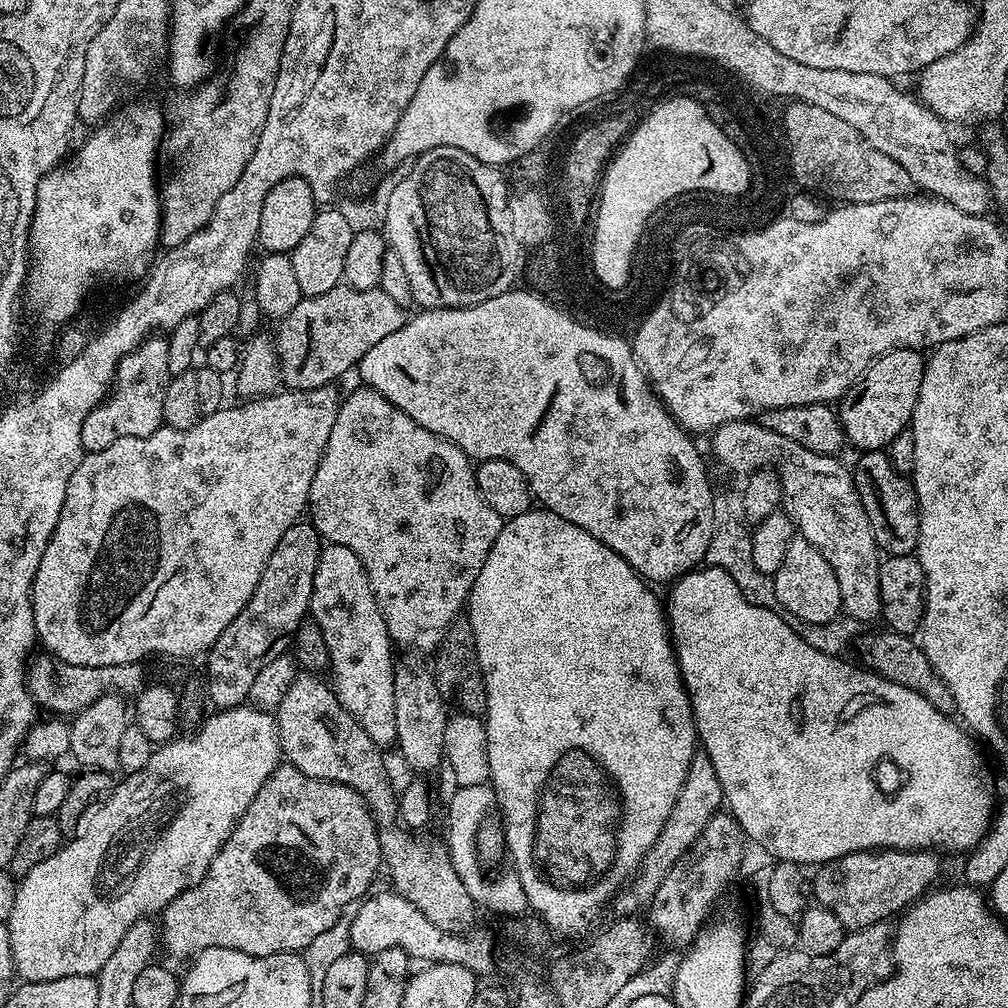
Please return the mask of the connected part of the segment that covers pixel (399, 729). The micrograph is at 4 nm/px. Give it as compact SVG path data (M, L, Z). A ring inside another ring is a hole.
M397 667L394 678L394 722L396 723L395 747L400 748L404 760L413 768L413 773L432 772L444 760L443 739L449 713L442 694L438 692L431 671L411 672L408 668Z

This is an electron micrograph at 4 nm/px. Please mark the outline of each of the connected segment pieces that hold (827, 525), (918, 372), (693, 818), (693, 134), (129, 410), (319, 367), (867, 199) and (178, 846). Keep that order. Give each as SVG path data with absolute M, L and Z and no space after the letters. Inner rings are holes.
M755 419L726 422L711 433L712 452L732 472L751 474L774 470L780 478L782 508L791 517L799 535L811 542L830 562L838 578L843 613L863 624L882 614L880 566L882 553L866 517L851 471L837 457L818 454L766 430Z
M896 348L872 361L867 372L838 401L840 424L844 427L844 435L849 445L860 448L856 450L884 450L896 435L911 425L914 406L918 402L918 390L922 386L925 363L925 353L915 348Z
M703 754L693 756L674 810L670 810L670 818L666 818L666 826L662 826L654 846L650 846L650 850L644 855L644 863L640 865L638 875L627 885L626 890L619 893L615 901L621 917L631 917L639 913L636 912L639 908L640 911L647 909L658 886L662 886L662 878L666 878L668 871L692 849L692 844L702 834L702 830L706 830L706 822L710 822L710 818L714 818L721 811L723 804L724 791L722 782L718 782L718 774L714 774L714 762L710 762L710 758Z
M678 101L667 105L656 117L648 120L645 128L638 133L631 133L619 145L602 177L594 223L590 228L590 255L594 274L608 288L619 289L626 285L626 270L632 252L634 230L642 223L642 217L648 216L648 211L656 208L660 199L664 199L665 194L682 191L680 184L720 184L722 190L736 190L736 184L740 184L742 180L744 168L742 162L736 160L736 151L728 145L726 137L720 136L717 128L712 128L711 122L704 120L704 112L699 112L696 103Z
M153 334L122 358L116 367L116 379L104 402L99 404L82 422L82 446L85 453L106 450L110 442L118 438L142 438L154 434L164 424L162 418L162 398L170 379L166 366L167 339Z
M341 286L334 290L326 290L326 294L301 298L298 306L290 310L283 320L279 321L277 332L274 332L276 356L280 359L280 379L283 387L301 392L311 388L322 388L331 385L332 380L344 376L359 365L360 359L370 350L370 346L378 346L382 338L394 334L406 322L406 308L394 302L381 288L358 290Z
M796 102L786 112L785 126L788 136L792 136L792 160L796 160L798 182L807 191L809 188L812 192L821 192L841 205L869 204L913 195L910 174L890 154L882 154L854 126L842 122L835 114L819 106Z
M241 706L216 710L211 714L213 716L193 736L182 737L183 735L181 735L179 738L169 740L167 744L159 745L153 751L150 762L146 762L146 766L142 766L142 770L127 773L123 777L124 781L121 784L119 781L113 787L110 798L106 798L106 802L101 808L96 809L87 817L79 834L73 835L71 839L61 844L57 852L50 854L50 858L46 858L46 862L38 862L38 866L34 866L34 870L27 872L17 883L14 910L10 910L7 927L10 950L13 952L15 975L21 976L19 978L21 981L33 984L34 982L50 982L54 978L70 978L71 976L95 977L96 973L102 970L102 966L106 966L110 954L114 954L118 942L122 942L126 930L130 930L130 926L134 926L134 922L155 917L155 912L156 915L163 913L164 907L170 902L174 902L174 898L178 898L178 894L182 894L187 888L202 882L206 870L210 870L210 862L214 862L218 850L224 845L226 838L230 838L236 821L242 818L242 814L248 809L250 802L258 794L258 790L262 788L266 778L270 778L274 774L274 770L282 763L280 739L276 733L276 717L271 711L255 706Z

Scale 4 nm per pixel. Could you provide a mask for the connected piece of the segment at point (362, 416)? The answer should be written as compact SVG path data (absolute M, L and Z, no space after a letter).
M359 386L360 388L356 388L352 393L349 394L348 397L343 397L340 400L340 409L338 410L338 414L336 415L336 421L334 422L334 430L330 430L330 438L326 442L326 446L324 447L324 453L322 454L322 458L320 459L320 465L318 466L318 470L314 474L314 482L310 486L310 494L308 495L308 507L307 511L310 513L310 522L315 526L317 530L320 531L321 537L327 543L337 544L338 546L346 546L350 550L354 550L354 554L358 554L358 558L362 562L362 566L366 570L366 574L368 575L368 581L370 582L370 586L372 587L372 592L376 595L376 601L378 602L378 606L380 607L380 613L382 614L382 618L386 622L386 630L388 631L388 636L392 640L393 645L397 649L405 648L408 652L428 652L428 654L435 653L436 649L440 645L440 640L443 639L444 633L447 632L449 628L451 628L454 624L454 621L457 619L455 617L459 614L461 615L462 609L468 603L468 595L472 593L472 587L474 586L474 582L478 578L478 574L482 570L482 562L486 562L486 554L490 554L490 546L494 546L494 538L498 538L498 534L502 530L502 526L504 525L505 517L499 516L497 512L494 510L490 510L490 506L486 506L486 502L482 498L482 494L478 490L478 486L476 485L476 473L474 471L474 464L470 457L465 454L465 452L457 446L457 444L450 443L449 440L444 440L440 436L435 436L433 432L430 430L426 430L422 426L418 426L418 422L414 422L414 418L410 418L406 414L402 414L402 410L398 410L393 406L390 401L386 398L382 398L382 394L380 392L374 391L374 389L367 386Z

